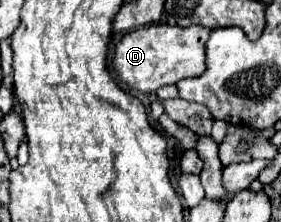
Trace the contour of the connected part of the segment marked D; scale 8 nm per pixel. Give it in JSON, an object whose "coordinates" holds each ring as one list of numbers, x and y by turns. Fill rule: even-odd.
{"coordinates":[[150,25,144,29,134,29,114,45,112,69,130,89,154,93,162,85,174,85,184,77,198,77,206,71,204,45,208,35,210,29,206,27,180,29,170,25]]}

